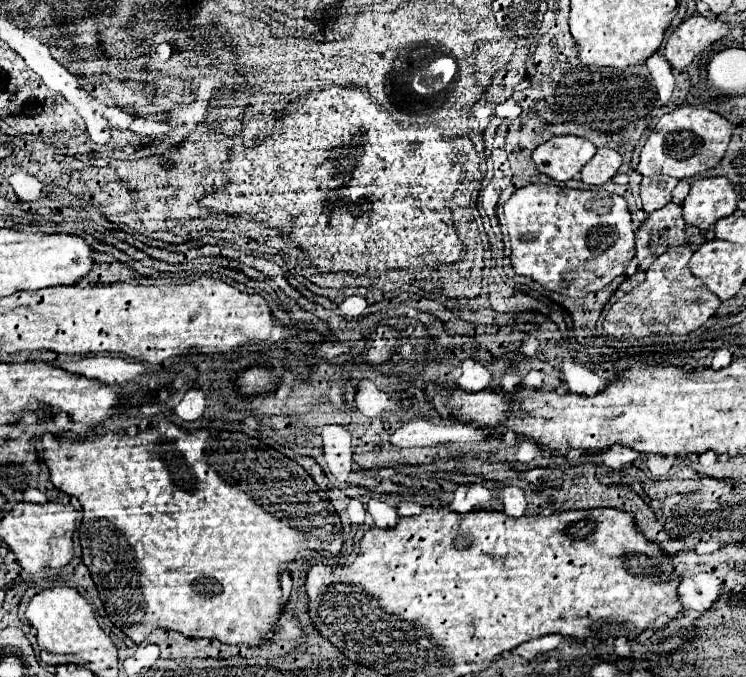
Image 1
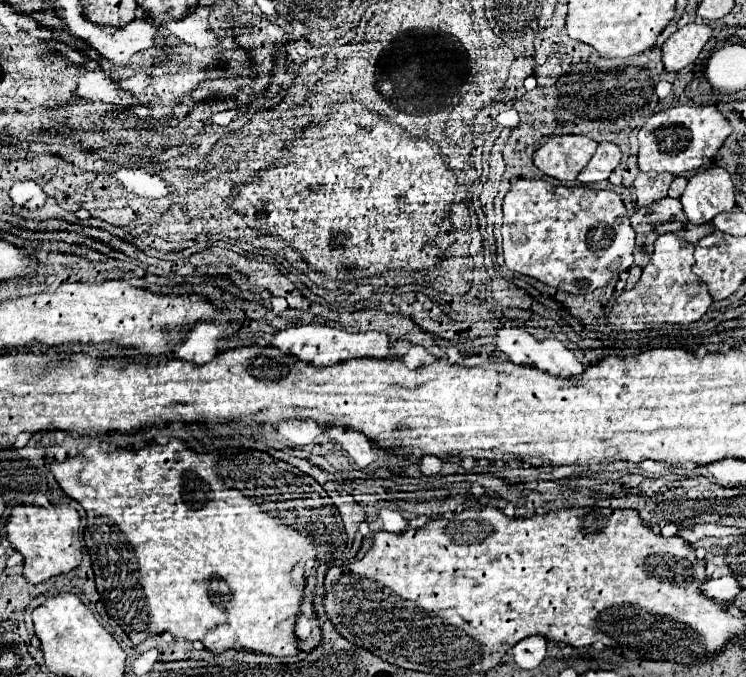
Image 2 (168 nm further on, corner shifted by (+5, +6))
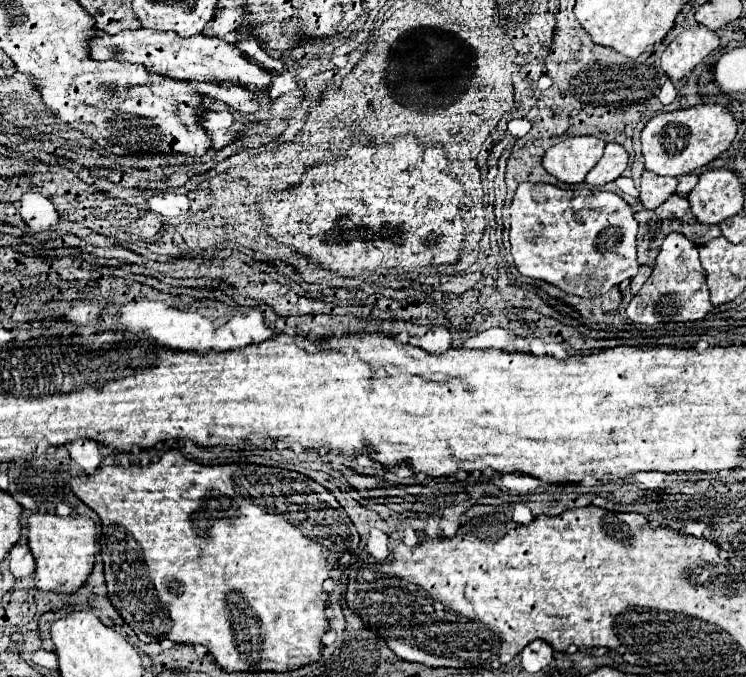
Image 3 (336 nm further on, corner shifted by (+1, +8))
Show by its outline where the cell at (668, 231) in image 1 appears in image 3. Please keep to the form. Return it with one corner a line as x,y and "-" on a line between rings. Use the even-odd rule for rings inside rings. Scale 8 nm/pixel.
672,194
664,204
660,204
658,208
654,210
642,210
636,214
636,222
640,224
640,230
638,230
638,236
636,236
636,244
638,244
638,262
642,266
650,266
654,268
654,262
656,262
656,256
660,252
660,246
662,246
662,240
670,234
670,232
680,232
684,234
690,242
694,242
696,246
704,246
706,242
710,242
712,238
718,238
722,236
720,228
718,226
706,226
706,224
700,224
696,220
696,216
692,214
690,210
690,204
686,198
680,198
678,194

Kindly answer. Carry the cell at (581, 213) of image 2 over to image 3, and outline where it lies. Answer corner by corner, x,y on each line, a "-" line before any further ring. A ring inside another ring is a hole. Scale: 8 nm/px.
522,182
510,204
510,244
516,268
522,276
544,280
558,286
568,294
582,298
596,298
606,294
612,286
618,286
626,278
638,274
640,264
636,262
636,232
638,222
634,220
632,208
614,192
604,190
564,190
552,184

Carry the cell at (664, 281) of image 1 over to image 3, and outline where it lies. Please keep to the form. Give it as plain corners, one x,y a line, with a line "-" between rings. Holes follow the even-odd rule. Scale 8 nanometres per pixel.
670,234
662,244
650,278
628,304
626,316
639,324
689,322
703,319
712,308
706,272
698,260
698,246
682,234

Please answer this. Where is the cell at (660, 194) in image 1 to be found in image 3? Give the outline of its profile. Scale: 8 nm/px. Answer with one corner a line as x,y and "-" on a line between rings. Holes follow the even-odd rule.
644,172
640,182
640,196
644,208
658,208
668,196
674,194
678,180
676,178
664,178
656,176
654,172

